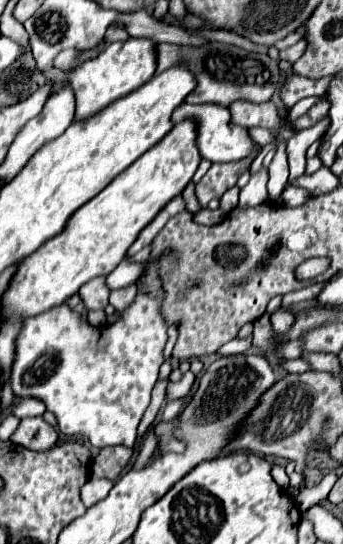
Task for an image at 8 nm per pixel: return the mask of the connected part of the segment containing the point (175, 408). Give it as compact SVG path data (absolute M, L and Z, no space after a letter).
M189 395L181 399L168 402L163 408L161 422L167 422L175 418L175 416L178 416L185 408L185 400L190 400L191 397L192 395Z

